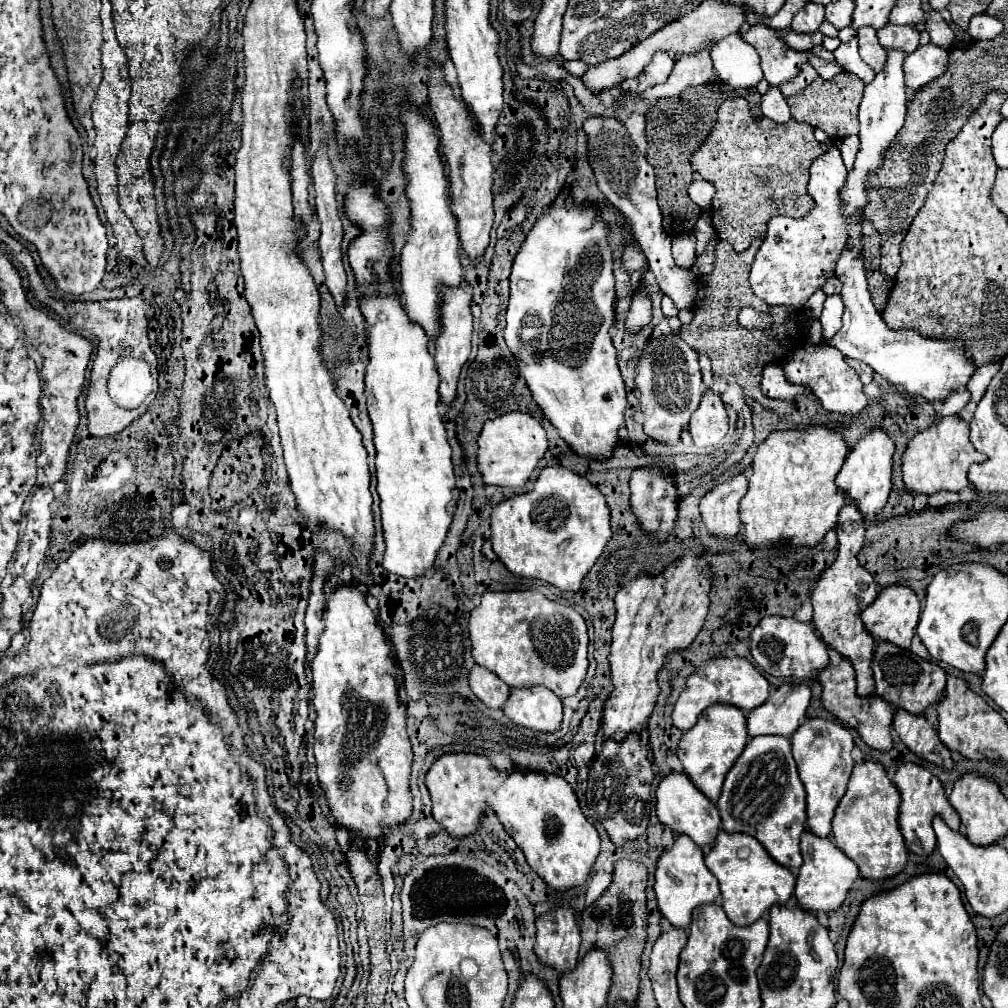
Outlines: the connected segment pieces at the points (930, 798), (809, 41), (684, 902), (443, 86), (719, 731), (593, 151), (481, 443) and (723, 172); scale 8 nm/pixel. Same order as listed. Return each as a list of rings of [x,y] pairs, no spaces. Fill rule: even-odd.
[[[902,762],[894,774],[894,784],[900,790],[902,796],[902,806],[900,806],[900,816],[898,816],[898,824],[902,830],[902,836],[906,840],[906,846],[910,848],[910,852],[916,854],[930,854],[936,846],[936,836],[932,834],[932,818],[936,814],[940,814],[944,818],[944,822],[948,826],[952,826],[952,830],[960,828],[960,818],[956,814],[956,810],[952,808],[952,804],[948,802],[946,794],[944,794],[944,786],[942,782],[924,766],[914,764],[914,762]]]
[[[780,30],[778,34],[788,44],[788,48],[798,50],[798,52],[804,52],[804,50],[810,50],[810,48],[822,44],[822,38],[824,38],[820,32],[816,32],[816,34],[796,34],[794,30]]]
[[[676,834],[672,848],[664,850],[664,854],[658,858],[654,878],[656,878],[654,894],[658,900],[658,908],[670,920],[672,926],[688,928],[692,910],[700,904],[716,902],[720,896],[718,880],[704,864],[702,848],[696,846],[696,842],[692,842],[692,838],[688,838],[686,834]]]
[[[432,64],[432,76],[430,76],[430,108],[436,116],[444,156],[450,168],[450,198],[452,198],[452,212],[458,224],[458,238],[462,242],[462,252],[470,262],[476,262],[476,258],[484,256],[488,242],[490,242],[490,228],[494,222],[494,210],[492,210],[492,174],[494,164],[490,158],[490,146],[486,142],[480,142],[476,136],[476,126],[472,126],[472,118],[468,118],[468,110],[464,110],[464,102],[456,100],[452,94],[452,88],[444,80],[444,72]]]
[[[712,704],[700,714],[698,722],[684,732],[678,744],[678,758],[694,786],[704,792],[712,802],[716,802],[728,770],[734,766],[746,744],[746,714],[732,704]]]
[[[590,118],[584,122],[584,130],[588,134],[588,150],[590,164],[594,168],[598,188],[602,194],[626,216],[634,238],[644,248],[650,270],[654,272],[656,284],[664,294],[668,294],[678,308],[692,310],[696,296],[696,276],[692,270],[678,268],[672,252],[670,252],[670,236],[662,228],[662,212],[656,202],[656,186],[654,172],[646,158],[632,146],[626,128],[616,118]]]
[[[508,412],[502,416],[496,416],[494,420],[488,420],[482,428],[482,434],[478,438],[478,470],[482,472],[484,484],[498,484],[508,488],[518,488],[528,482],[532,476],[536,464],[548,450],[546,430],[528,412]]]
[[[744,98],[724,100],[720,104],[714,130],[704,146],[692,156],[694,170],[716,186],[712,224],[718,238],[730,242],[734,250],[742,252],[750,246],[752,238],[762,238],[766,234],[770,218],[778,214],[804,218],[812,210],[814,200],[806,190],[808,164],[822,154],[813,130],[809,124],[796,120],[774,124],[764,116],[752,118]]]

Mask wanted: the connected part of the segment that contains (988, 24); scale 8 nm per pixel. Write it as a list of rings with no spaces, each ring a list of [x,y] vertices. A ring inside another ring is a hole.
[[[976,14],[970,18],[968,34],[976,36],[976,40],[990,40],[994,38],[994,34],[1000,34],[1000,30],[1002,26],[998,24],[998,20],[988,14]]]

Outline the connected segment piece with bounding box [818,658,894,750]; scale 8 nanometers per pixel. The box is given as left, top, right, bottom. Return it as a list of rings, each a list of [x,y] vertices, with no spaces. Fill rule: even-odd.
[[[842,658],[838,666],[830,666],[818,672],[818,680],[822,684],[822,704],[828,712],[832,712],[844,726],[852,726],[858,730],[860,738],[876,750],[890,750],[892,748],[892,716],[894,710],[892,706],[876,696],[870,694],[866,698],[856,694],[856,676],[854,676],[854,668],[852,662],[848,658]]]

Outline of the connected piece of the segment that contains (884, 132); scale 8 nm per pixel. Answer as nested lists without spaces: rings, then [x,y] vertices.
[[[886,50],[886,64],[882,74],[878,74],[870,84],[866,84],[864,88],[864,96],[860,102],[860,110],[858,110],[858,120],[860,120],[860,152],[856,156],[854,162],[854,170],[848,174],[848,182],[842,190],[842,198],[846,202],[844,206],[844,218],[850,222],[852,214],[856,208],[864,208],[866,206],[866,178],[868,172],[874,172],[880,164],[882,164],[882,154],[888,146],[888,142],[892,142],[892,138],[898,134],[898,130],[904,126],[904,118],[906,118],[906,104],[908,104],[908,94],[906,94],[906,84],[904,84],[904,60],[906,60],[906,52],[902,50]]]

